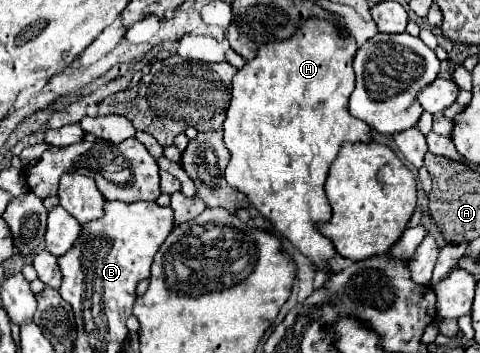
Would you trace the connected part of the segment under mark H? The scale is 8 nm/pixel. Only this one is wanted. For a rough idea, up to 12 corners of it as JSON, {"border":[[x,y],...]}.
{"border":[[323,19],[233,77],[227,183],[335,275],[323,185],[371,143]]}

